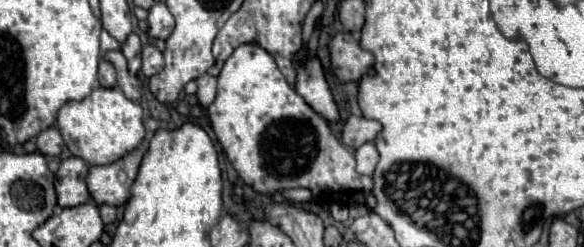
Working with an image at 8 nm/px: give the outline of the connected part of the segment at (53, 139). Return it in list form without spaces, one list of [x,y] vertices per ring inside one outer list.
[[[49,127],[37,137],[37,149],[43,155],[59,155],[61,147],[63,147],[63,139],[57,127]]]

